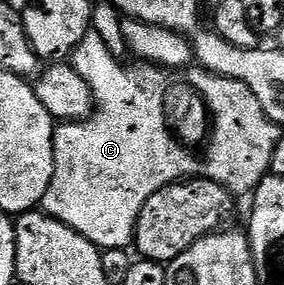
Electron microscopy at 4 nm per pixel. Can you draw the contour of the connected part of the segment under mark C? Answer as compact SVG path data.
M90 32L84 36L73 55L75 71L89 84L95 109L88 118L56 125L53 136L55 167L53 180L41 203L42 213L66 222L100 251L125 250L135 241L135 225L141 208L157 192L175 182L200 173L199 162L192 151L176 138L169 125L169 95L166 69L152 64L127 67L113 58L101 36Z

